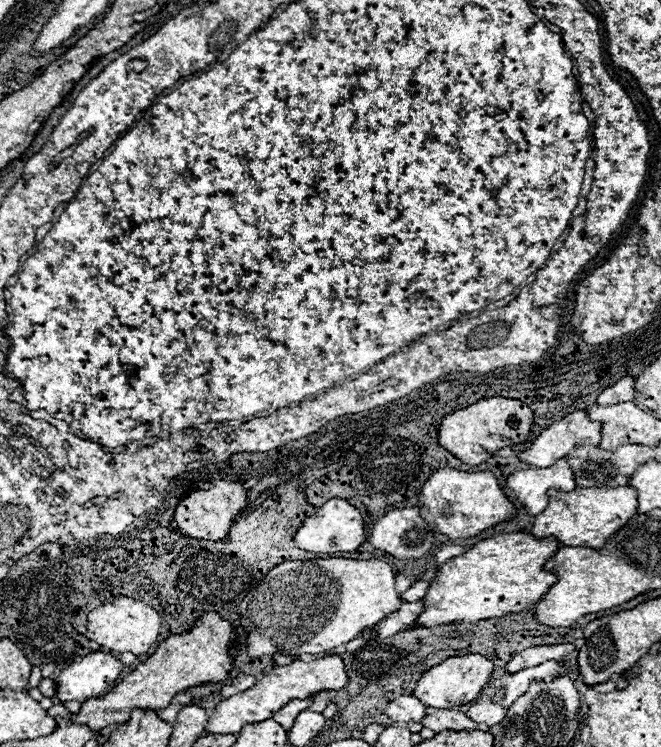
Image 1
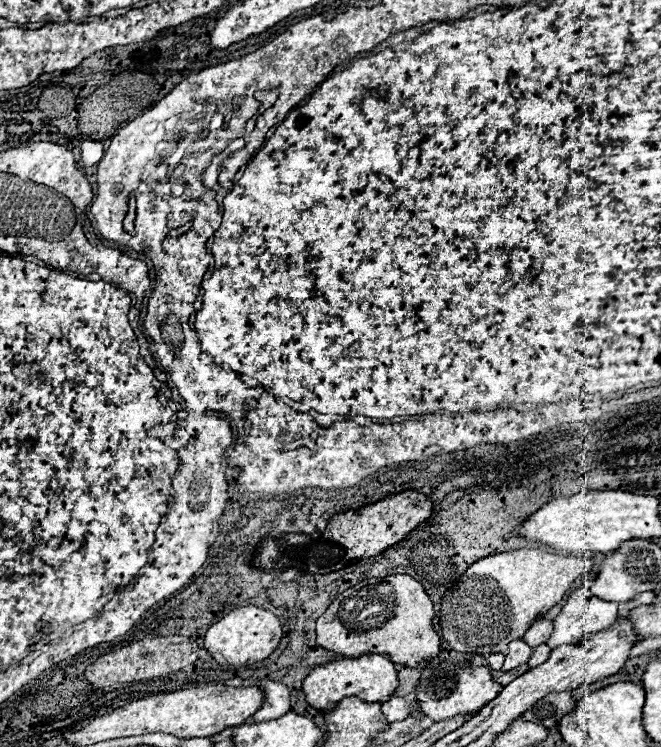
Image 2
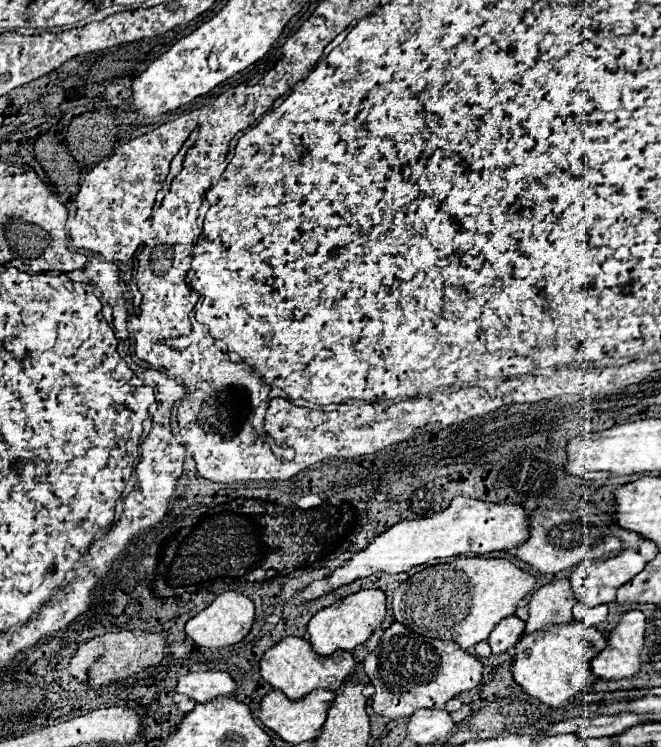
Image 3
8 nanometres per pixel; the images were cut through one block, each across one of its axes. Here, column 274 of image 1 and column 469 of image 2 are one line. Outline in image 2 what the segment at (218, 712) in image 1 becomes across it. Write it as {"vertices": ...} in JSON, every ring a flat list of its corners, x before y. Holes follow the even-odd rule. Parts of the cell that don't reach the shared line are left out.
{"vertices":[[432,658,424,664,420,672,420,680,414,686,414,696,418,702,418,710,432,718,434,722,442,722,446,718,452,718,456,714,468,714,480,710,484,704,488,704,496,694,500,694,502,686,496,684,490,676,490,670,486,666,458,666,452,662,444,662,440,658]]}

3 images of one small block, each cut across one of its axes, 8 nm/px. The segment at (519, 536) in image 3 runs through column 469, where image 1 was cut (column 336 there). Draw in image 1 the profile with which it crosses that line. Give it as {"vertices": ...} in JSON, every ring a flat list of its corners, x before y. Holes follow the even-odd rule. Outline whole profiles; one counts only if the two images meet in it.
{"vertices":[[330,498,322,508,316,510,304,524,298,528,294,536,294,544,308,552,334,554,334,552,358,552,358,548,366,542,366,524,358,508,354,508,344,498]]}

